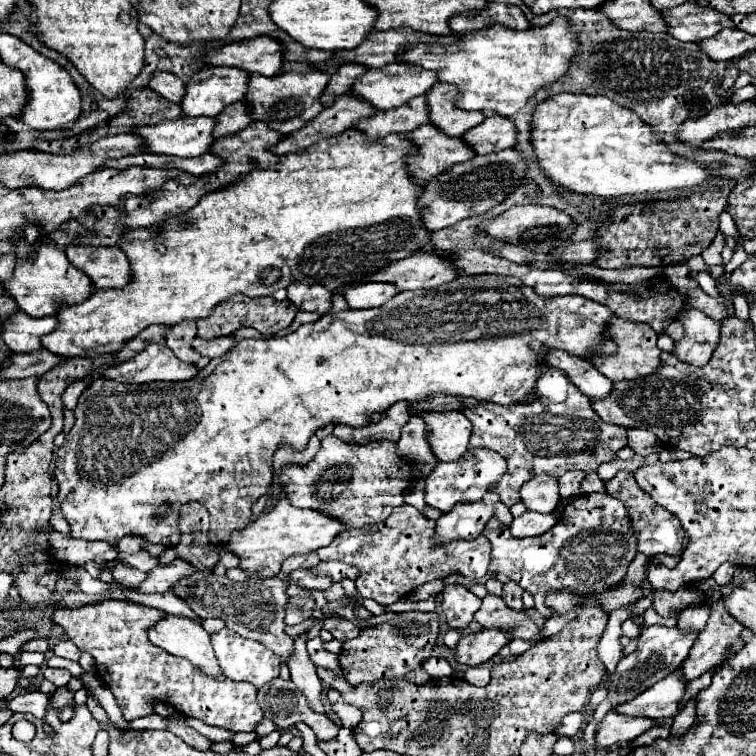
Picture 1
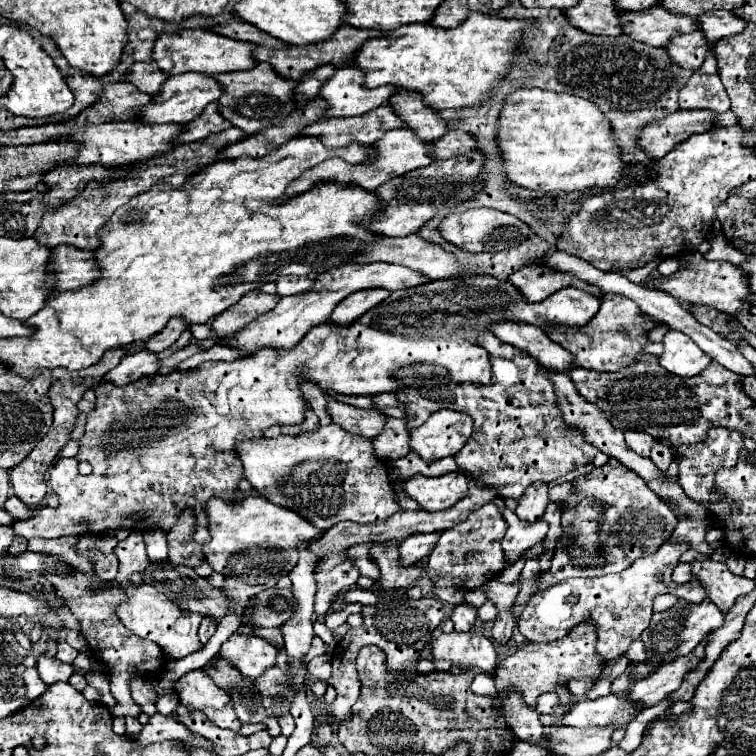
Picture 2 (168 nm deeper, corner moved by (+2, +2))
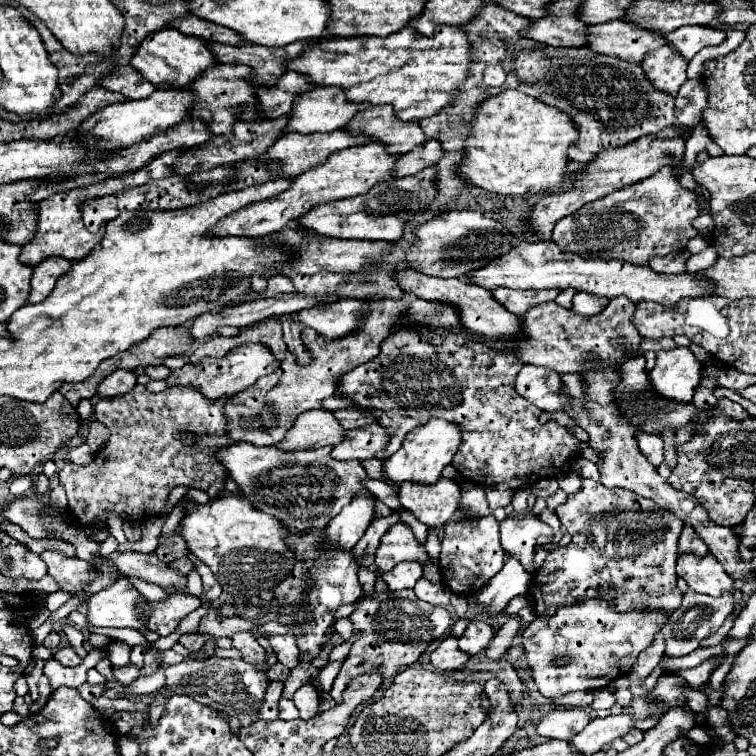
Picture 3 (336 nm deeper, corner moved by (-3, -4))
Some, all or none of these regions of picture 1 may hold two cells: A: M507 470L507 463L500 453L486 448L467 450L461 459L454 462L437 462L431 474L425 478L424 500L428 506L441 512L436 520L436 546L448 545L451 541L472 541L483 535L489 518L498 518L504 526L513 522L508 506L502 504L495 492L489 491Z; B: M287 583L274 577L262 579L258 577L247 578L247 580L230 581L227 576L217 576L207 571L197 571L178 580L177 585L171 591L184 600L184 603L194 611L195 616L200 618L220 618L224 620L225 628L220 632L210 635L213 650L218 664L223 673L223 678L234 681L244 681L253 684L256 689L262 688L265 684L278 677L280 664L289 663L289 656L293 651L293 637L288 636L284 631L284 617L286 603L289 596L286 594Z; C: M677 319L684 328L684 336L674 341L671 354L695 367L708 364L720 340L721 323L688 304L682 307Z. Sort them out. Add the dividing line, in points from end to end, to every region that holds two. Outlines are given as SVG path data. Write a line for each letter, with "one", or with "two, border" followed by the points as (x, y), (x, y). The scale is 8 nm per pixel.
A: two, border (489, 491), (477, 500), (463, 501), (448, 511), (441, 513)
B: two, border (225, 628), (227, 627), (244, 637), (263, 643), (281, 662)
C: one

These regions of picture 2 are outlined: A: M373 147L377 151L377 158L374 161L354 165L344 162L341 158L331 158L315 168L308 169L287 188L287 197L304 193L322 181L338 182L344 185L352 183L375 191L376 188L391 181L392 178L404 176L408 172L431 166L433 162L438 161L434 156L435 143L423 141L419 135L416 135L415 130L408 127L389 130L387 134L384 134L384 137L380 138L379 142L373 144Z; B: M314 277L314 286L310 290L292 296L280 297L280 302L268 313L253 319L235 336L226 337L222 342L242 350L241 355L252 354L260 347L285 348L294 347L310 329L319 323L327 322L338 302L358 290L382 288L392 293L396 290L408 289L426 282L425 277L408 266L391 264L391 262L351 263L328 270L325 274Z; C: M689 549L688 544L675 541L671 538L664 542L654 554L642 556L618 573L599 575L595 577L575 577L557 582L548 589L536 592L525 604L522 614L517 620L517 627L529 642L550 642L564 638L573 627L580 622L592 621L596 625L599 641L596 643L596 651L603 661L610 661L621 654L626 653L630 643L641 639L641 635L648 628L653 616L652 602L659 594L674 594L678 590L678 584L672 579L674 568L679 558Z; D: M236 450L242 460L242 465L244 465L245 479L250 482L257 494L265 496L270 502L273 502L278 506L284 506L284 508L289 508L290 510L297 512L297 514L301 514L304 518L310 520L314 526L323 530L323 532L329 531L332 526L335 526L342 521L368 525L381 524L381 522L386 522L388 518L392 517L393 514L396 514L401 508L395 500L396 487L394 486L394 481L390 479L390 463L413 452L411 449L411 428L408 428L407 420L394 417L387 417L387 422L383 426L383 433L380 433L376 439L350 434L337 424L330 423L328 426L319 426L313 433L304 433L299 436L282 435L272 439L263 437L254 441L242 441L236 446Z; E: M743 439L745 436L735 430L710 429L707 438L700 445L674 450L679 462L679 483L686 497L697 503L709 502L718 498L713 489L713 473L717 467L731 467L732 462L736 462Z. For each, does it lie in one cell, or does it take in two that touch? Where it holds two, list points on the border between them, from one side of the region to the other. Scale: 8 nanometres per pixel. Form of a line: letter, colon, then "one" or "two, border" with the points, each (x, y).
A: one
B: one
C: one
D: two, border (373, 439), (374, 451), (381, 458), (390, 462)
E: one

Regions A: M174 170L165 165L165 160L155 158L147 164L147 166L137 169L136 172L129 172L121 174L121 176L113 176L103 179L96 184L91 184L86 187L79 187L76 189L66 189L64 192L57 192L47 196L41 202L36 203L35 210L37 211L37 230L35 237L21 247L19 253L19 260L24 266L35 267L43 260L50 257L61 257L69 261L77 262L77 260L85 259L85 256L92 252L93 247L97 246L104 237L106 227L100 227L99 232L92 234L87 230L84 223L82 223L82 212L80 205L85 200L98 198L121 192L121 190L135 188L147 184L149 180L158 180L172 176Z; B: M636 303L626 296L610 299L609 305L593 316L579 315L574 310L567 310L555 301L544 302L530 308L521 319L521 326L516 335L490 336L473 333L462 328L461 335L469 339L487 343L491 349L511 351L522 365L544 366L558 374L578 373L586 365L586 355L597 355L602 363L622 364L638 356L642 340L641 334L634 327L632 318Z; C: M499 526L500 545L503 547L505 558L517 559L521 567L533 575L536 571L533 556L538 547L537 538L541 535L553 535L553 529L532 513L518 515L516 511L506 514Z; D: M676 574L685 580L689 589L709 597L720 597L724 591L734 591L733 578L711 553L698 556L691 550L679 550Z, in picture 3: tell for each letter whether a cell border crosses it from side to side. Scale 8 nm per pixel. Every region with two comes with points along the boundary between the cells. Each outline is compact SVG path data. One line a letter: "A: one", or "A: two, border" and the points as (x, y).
A: one
B: one
C: one
D: one

